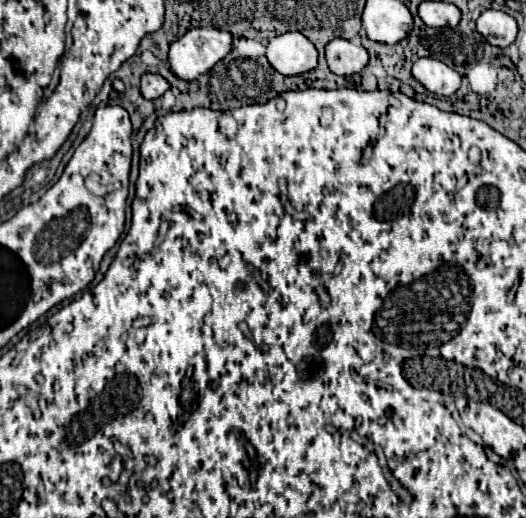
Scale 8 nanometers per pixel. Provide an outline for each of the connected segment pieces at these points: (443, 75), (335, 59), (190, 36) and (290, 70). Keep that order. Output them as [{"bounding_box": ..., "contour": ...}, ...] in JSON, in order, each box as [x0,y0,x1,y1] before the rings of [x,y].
[{"bounding_box":[413,58,461,96],"contour":[[[419,58],[413,64],[413,78],[439,96],[453,96],[461,86],[461,76],[433,58]]]},{"bounding_box":[325,38,369,78],"contour":[[[333,38],[325,46],[325,60],[333,74],[349,78],[367,66],[369,54],[363,46],[357,46],[345,38]]]},{"bounding_box":[171,28,229,80],"contour":[[[193,28],[171,44],[171,72],[181,80],[195,80],[225,58],[229,48],[229,32],[221,32],[217,28]]]},{"bounding_box":[267,32,317,76],"contour":[[[287,32],[267,44],[267,60],[279,74],[297,76],[317,66],[317,50],[301,32]]]}]

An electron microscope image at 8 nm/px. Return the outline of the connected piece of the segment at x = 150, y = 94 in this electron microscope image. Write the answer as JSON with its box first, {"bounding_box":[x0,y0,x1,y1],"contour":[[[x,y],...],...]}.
{"bounding_box":[141,74,169,100],"contour":[[[143,74],[141,78],[141,94],[145,100],[161,98],[169,90],[169,82],[159,74]]]}

